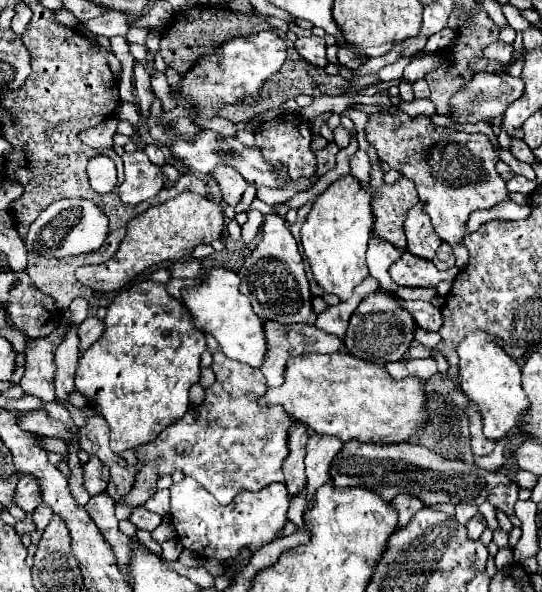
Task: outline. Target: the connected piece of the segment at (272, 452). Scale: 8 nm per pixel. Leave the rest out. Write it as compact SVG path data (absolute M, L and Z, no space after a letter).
M205 335L205 339L208 349L212 350L212 370L216 374L216 382L206 388L204 404L190 408L182 420L170 424L170 428L164 428L158 434L158 440L138 448L138 462L158 464L160 476L172 474L172 470L178 468L186 476L192 476L196 482L200 482L210 494L214 494L220 504L230 504L242 490L258 492L272 482L284 482L282 460L288 454L288 428L292 426L292 420L282 406L260 406L256 402L256 395L265 393L267 389L266 379L259 369L226 358L211 335Z

